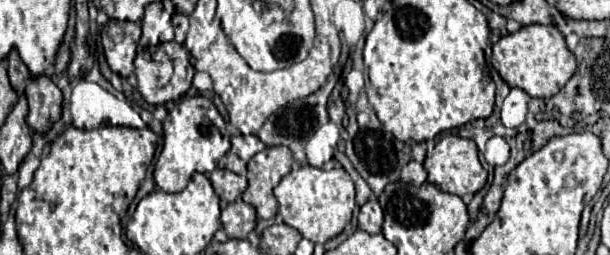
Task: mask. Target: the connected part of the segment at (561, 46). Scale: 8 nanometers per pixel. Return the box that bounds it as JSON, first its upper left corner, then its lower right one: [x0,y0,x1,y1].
[491,24,575,98]

